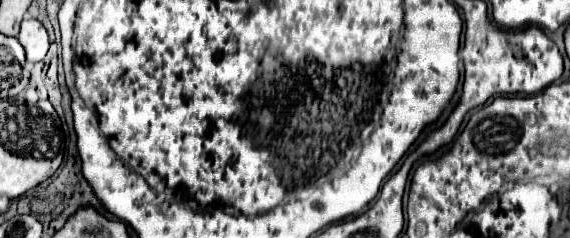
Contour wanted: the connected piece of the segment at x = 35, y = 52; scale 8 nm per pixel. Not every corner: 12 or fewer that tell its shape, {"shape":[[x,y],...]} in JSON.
{"shape":[[23,20],[17,40],[27,62],[39,62],[49,48],[39,20]]}

